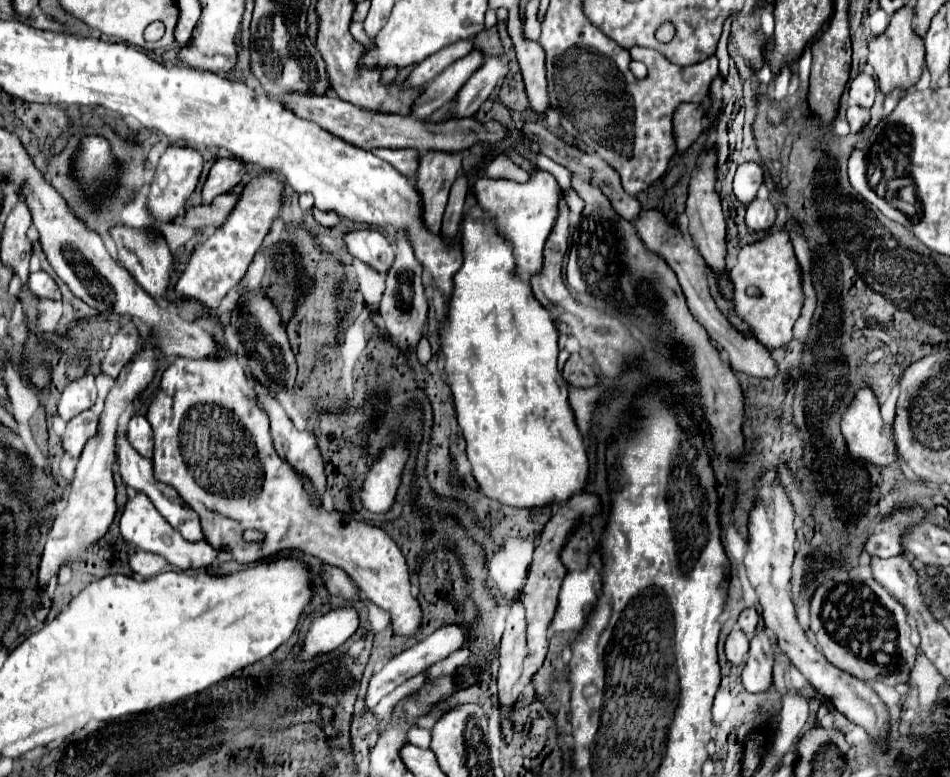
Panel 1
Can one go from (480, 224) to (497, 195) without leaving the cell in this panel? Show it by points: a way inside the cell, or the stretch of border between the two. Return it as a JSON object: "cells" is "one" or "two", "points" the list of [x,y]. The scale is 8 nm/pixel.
{"cells":"two","points":[[472,193],[474,198],[476,198],[476,202],[478,202],[478,206],[482,208],[482,212],[496,224],[496,232],[503,238],[503,241]]}

